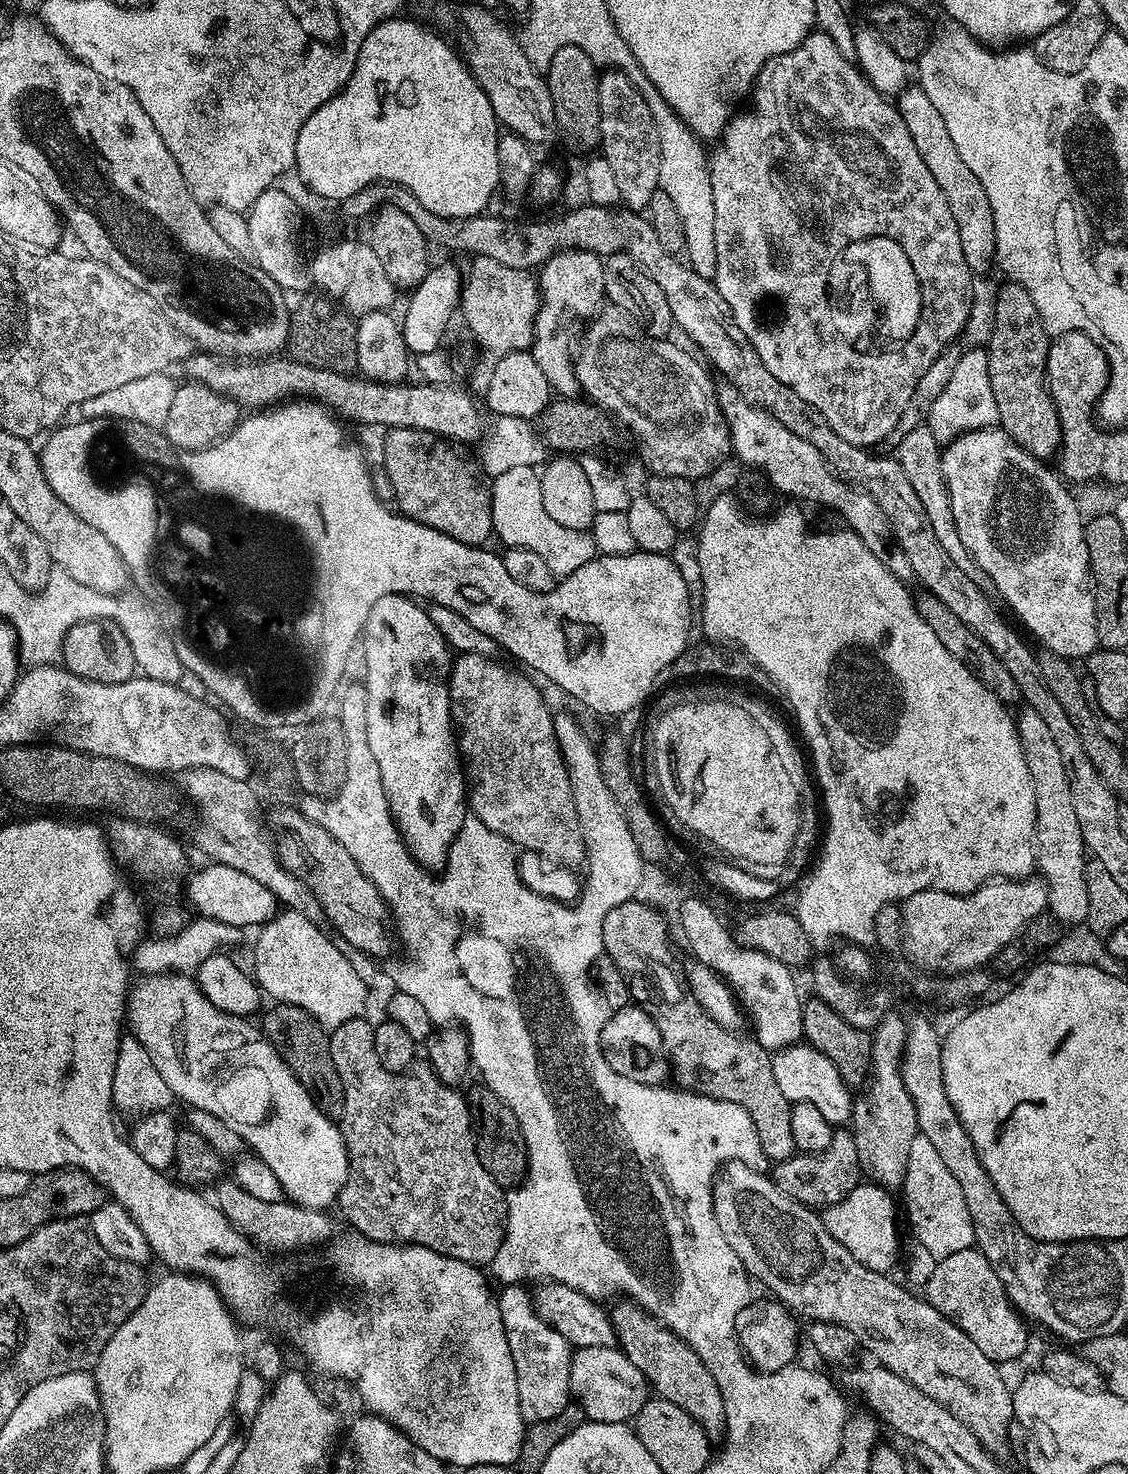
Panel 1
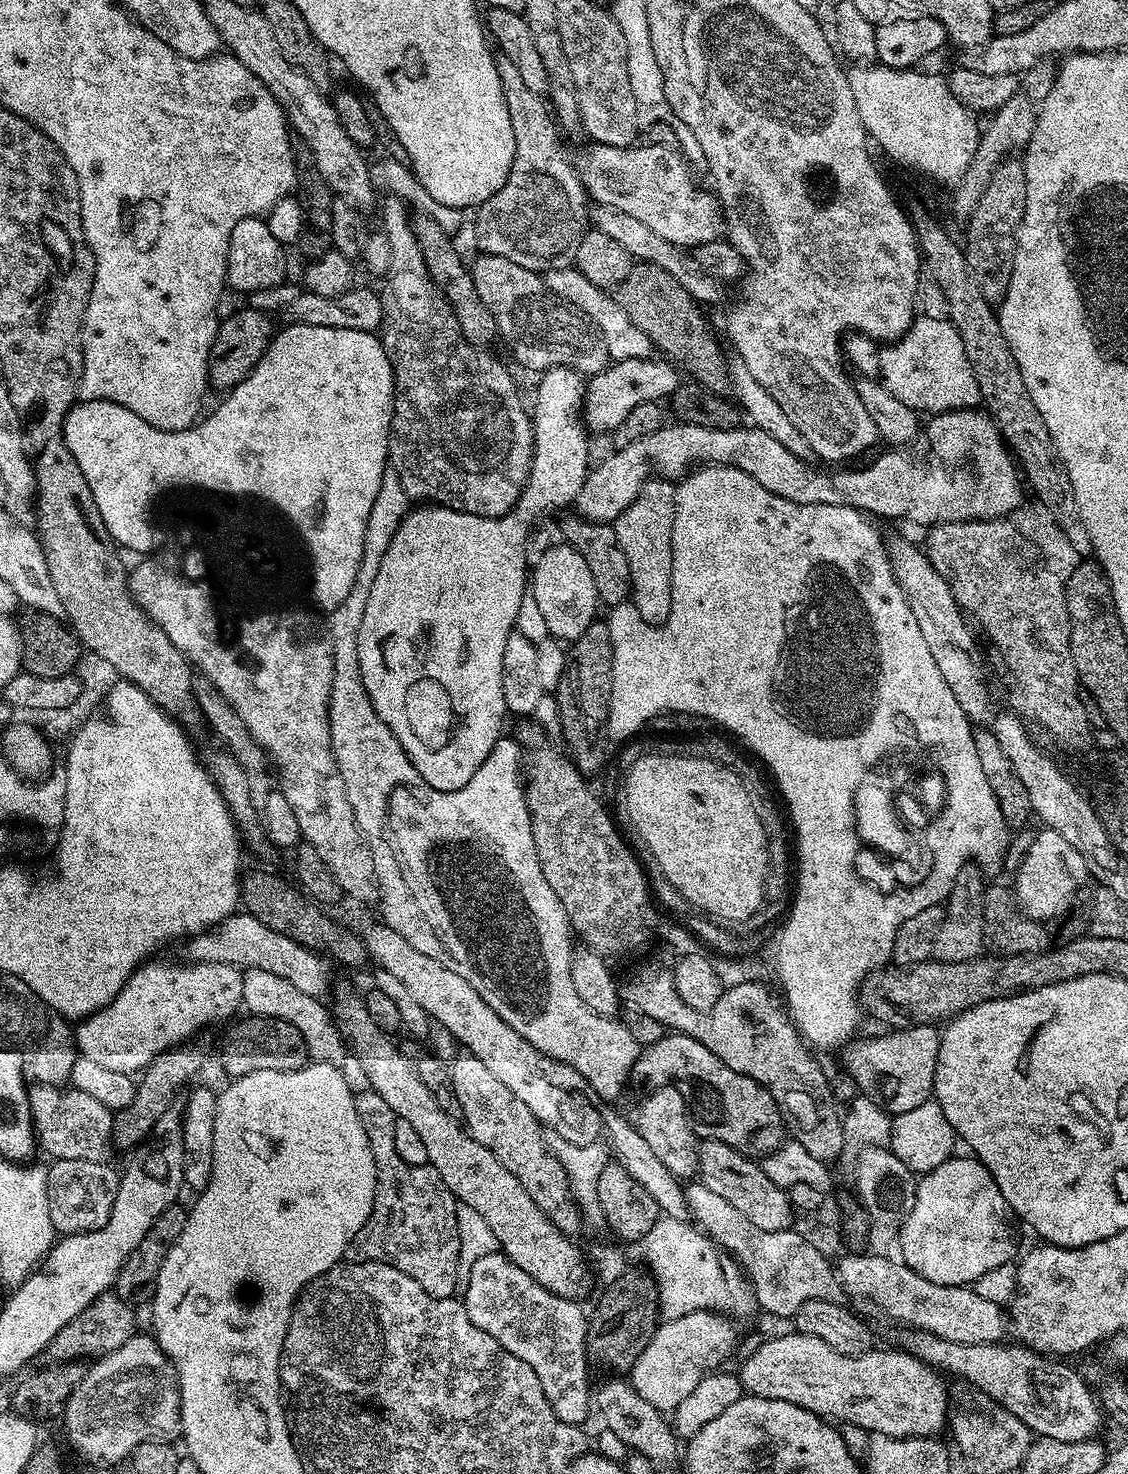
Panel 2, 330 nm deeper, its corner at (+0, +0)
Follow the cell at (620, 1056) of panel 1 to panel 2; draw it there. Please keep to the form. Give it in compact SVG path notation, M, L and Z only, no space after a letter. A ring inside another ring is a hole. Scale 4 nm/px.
M668 1034L658 1043L647 1045L636 1059L636 1065L632 1067L631 1079L645 1084L645 1089L648 1090L663 1088L665 1085L669 1088L676 1088L678 1094L682 1094L684 1105L688 1107L692 1131L700 1140L726 1142L735 1146L744 1156L763 1158L775 1148L780 1147L785 1139L784 1119L780 1117L780 1111L772 1095L765 1088L755 1084L749 1076L743 1076L730 1070L730 1066L726 1066L726 1062L722 1062L714 1054L710 1054L710 1050L706 1050L706 1046L702 1046L702 1042L689 1036Z

